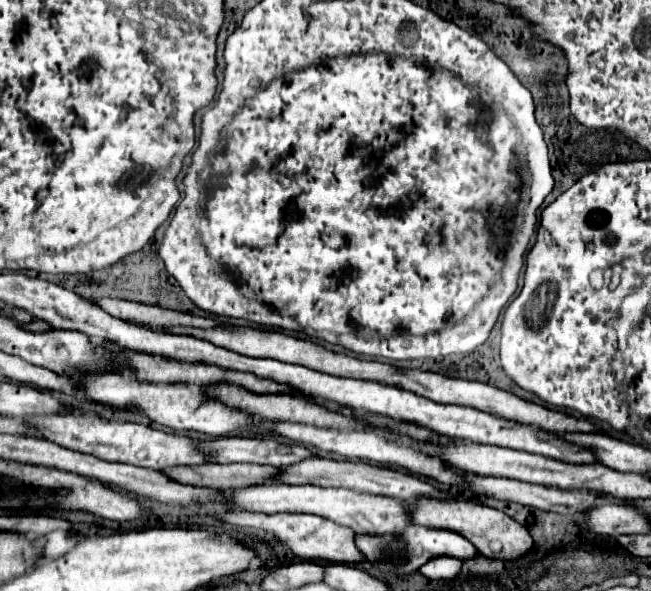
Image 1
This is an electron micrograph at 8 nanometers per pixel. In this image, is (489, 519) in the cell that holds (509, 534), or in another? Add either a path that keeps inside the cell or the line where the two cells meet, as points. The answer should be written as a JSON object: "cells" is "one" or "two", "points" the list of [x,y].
{"cells":"one","points":[[496,531]]}

